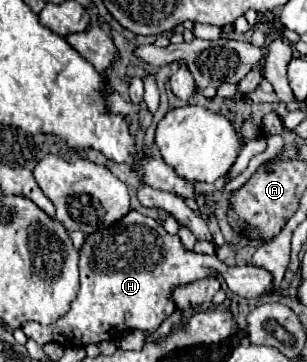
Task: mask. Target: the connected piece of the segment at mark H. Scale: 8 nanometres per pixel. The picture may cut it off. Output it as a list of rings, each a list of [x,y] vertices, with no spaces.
[[[130,210],[122,220],[86,236],[80,248],[78,296],[70,304],[70,310],[64,314],[64,318],[54,324],[54,328],[60,328],[58,332],[64,340],[48,340],[48,328],[42,330],[42,326],[36,322],[26,322],[22,330],[38,344],[60,342],[62,346],[64,342],[68,346],[100,344],[126,330],[154,332],[172,314],[172,310],[176,310],[170,298],[174,286],[218,274],[222,274],[228,288],[242,298],[280,294],[280,288],[274,286],[274,278],[268,270],[254,264],[228,268],[216,258],[216,254],[208,256],[186,250],[178,234],[168,234],[154,218]]]

